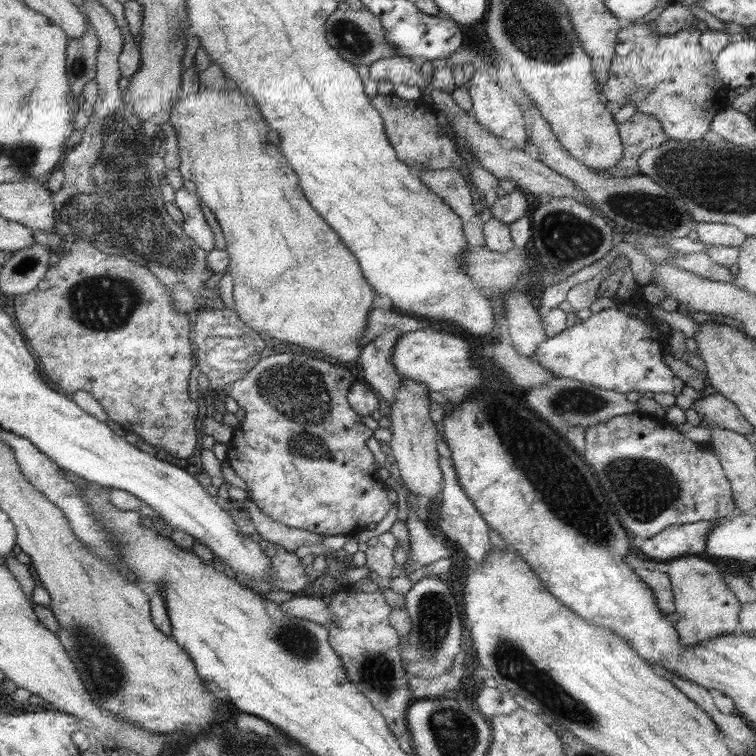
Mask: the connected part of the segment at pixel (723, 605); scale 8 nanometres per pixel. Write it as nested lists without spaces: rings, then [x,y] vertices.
[[[674,558],[668,561],[667,574],[673,585],[675,613],[677,620],[673,622],[678,630],[683,647],[699,645],[707,639],[722,635],[731,635],[737,628],[738,598],[733,598],[725,580],[721,580],[719,572],[699,558]]]

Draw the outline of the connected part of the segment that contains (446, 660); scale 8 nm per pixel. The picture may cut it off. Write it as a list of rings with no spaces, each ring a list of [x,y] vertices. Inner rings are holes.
[[[439,576],[425,577],[412,583],[410,589],[404,594],[404,608],[411,622],[411,630],[405,638],[399,640],[399,646],[402,654],[402,665],[410,676],[419,679],[435,679],[447,672],[447,669],[453,665],[455,654],[460,654],[461,650],[461,620],[459,620],[459,612],[457,612],[457,604],[451,596],[451,592],[447,590],[445,582],[439,582]]]

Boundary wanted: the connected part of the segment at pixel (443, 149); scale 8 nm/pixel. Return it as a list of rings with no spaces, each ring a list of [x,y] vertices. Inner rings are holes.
[[[392,93],[376,94],[371,98],[371,104],[374,104],[374,107],[381,114],[382,123],[385,125],[385,134],[402,164],[405,164],[415,173],[421,169],[435,171],[453,169],[459,172],[462,161],[459,152],[457,152],[456,144],[453,144],[445,136],[445,132],[437,124],[437,118],[433,116],[433,110],[429,112],[423,106],[421,99],[415,100],[415,106],[413,106],[411,100],[399,98]],[[413,108],[415,108],[415,114],[413,114]]]

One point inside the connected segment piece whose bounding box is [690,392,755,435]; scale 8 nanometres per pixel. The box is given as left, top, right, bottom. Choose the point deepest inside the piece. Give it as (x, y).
(715, 410)

